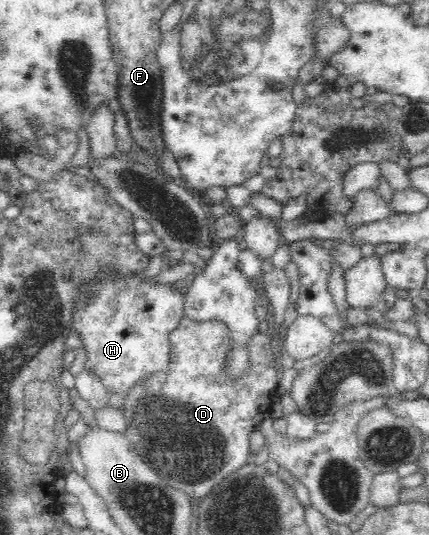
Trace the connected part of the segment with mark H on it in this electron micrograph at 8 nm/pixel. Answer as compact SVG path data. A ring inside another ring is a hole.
M141 273L133 274L123 280L105 280L97 284L93 299L82 299L75 304L73 329L82 338L87 353L85 367L91 367L101 375L111 394L127 394L145 374L163 371L170 357L169 333L177 328L184 313L184 295L172 284L155 284L155 276L144 279Z

